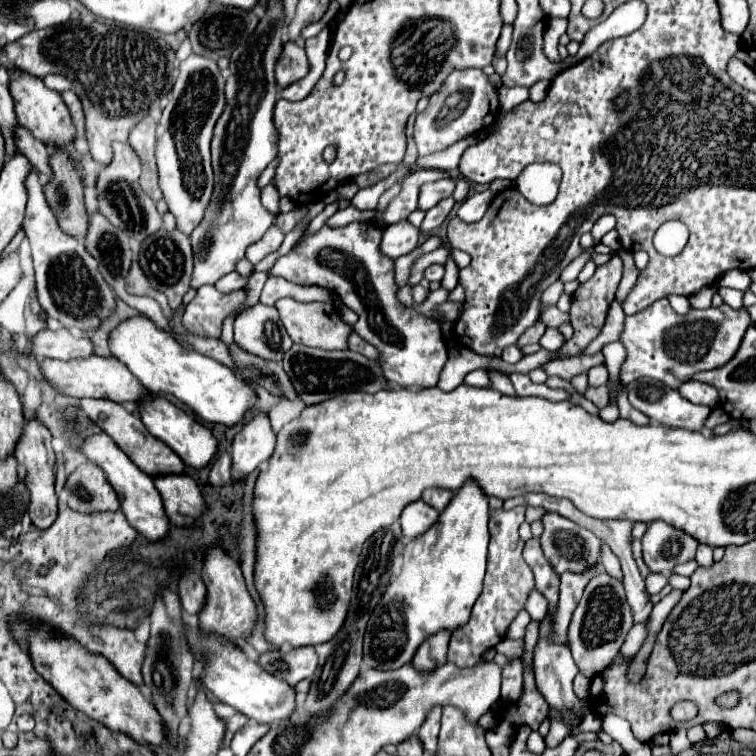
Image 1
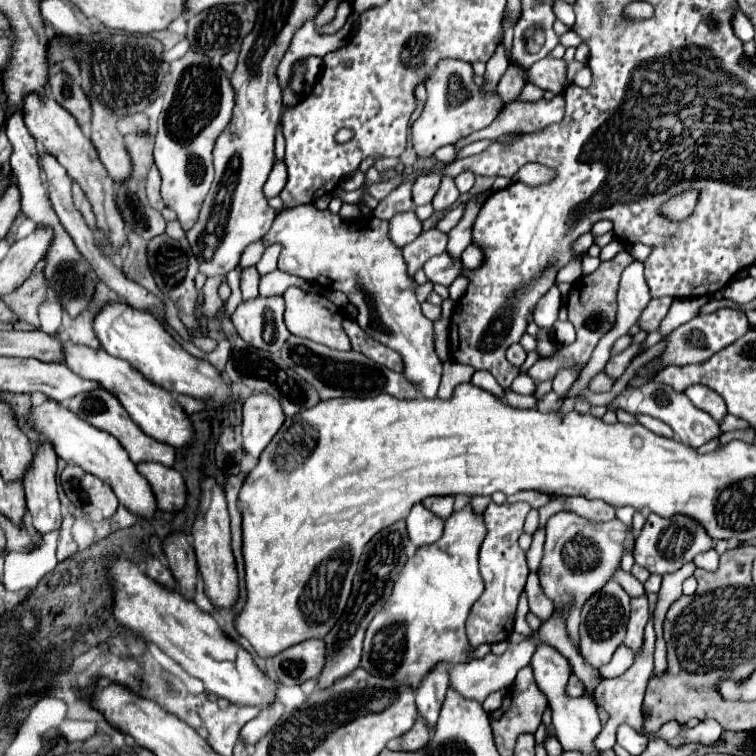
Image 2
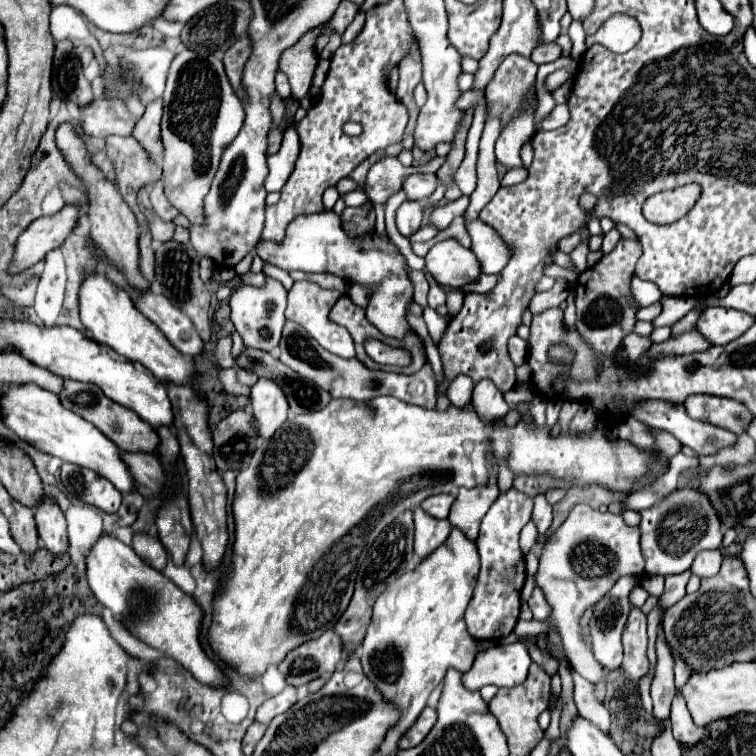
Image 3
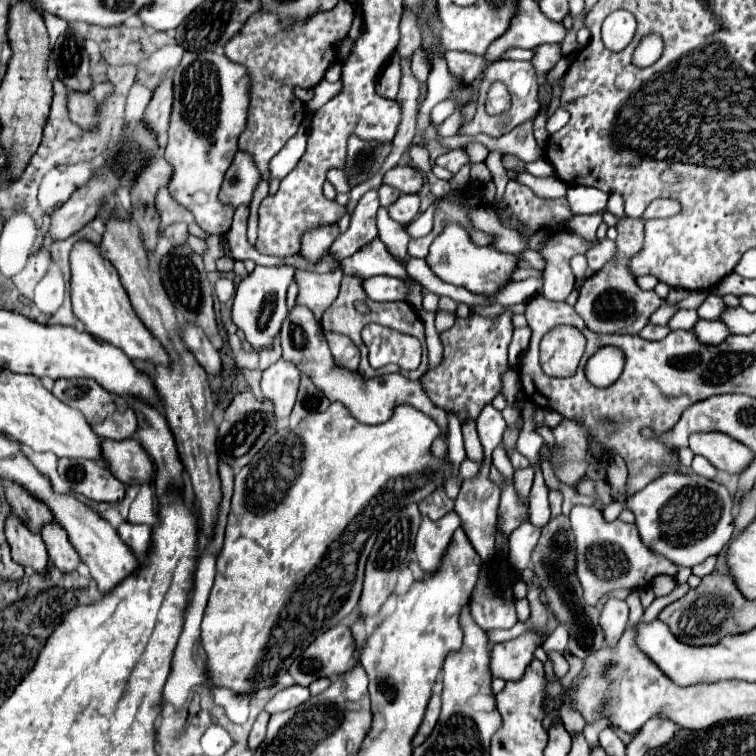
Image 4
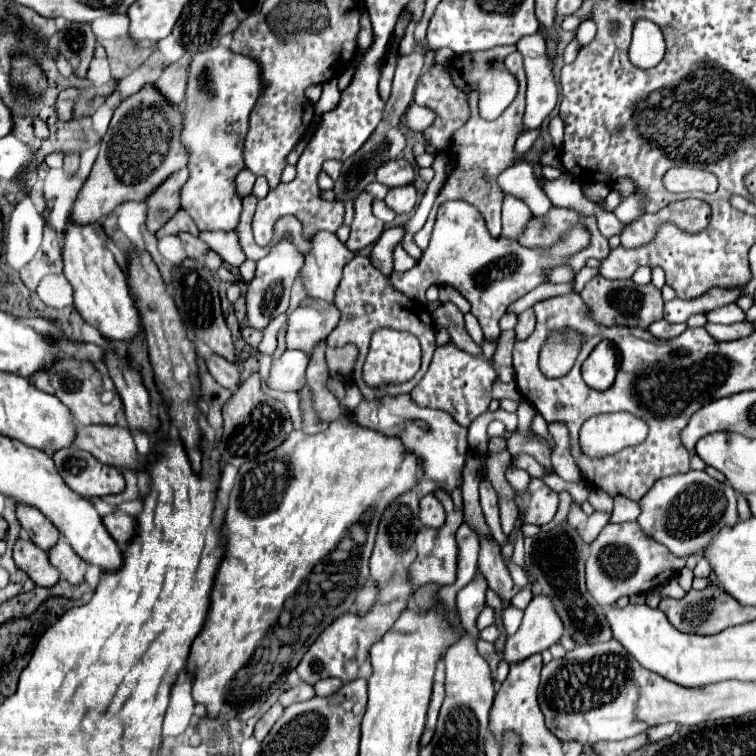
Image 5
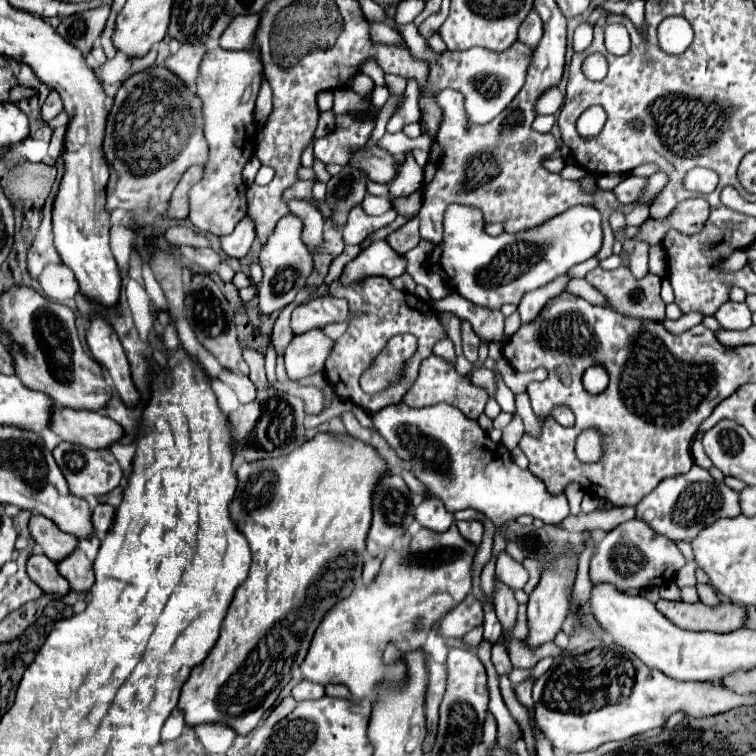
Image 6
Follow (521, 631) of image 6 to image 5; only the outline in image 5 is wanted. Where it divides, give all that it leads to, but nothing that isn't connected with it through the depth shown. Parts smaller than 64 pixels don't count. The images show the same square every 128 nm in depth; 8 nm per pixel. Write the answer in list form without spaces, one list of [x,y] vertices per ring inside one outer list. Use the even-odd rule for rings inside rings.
[[[508,606],[508,608],[500,614],[500,620],[502,620],[502,626],[504,626],[506,634],[512,636],[512,634],[518,630],[518,626],[520,626],[522,610],[518,610],[518,608],[514,608],[514,606]]]

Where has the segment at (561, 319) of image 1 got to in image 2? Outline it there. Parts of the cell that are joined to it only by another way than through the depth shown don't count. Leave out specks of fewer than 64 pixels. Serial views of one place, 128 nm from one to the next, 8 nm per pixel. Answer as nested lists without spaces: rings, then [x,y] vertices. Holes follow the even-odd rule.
[[[550,288],[548,294],[544,294],[540,298],[540,302],[536,304],[536,310],[534,310],[534,322],[540,326],[540,328],[546,328],[550,330],[552,324],[558,320],[558,310],[560,310],[560,292],[558,288]]]

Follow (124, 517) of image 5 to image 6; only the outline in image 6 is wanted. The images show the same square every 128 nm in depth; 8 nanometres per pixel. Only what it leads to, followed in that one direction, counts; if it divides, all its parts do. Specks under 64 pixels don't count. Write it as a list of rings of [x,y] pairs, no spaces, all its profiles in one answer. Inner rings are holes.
[[[98,504],[92,510],[92,524],[98,532],[98,538],[106,538],[108,530],[114,526],[114,516],[116,516],[116,508],[110,504]]]

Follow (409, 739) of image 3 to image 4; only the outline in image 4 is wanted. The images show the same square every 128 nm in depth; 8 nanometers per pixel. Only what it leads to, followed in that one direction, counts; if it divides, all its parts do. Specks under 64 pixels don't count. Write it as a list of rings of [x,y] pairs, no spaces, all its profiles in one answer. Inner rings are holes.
[[[434,694],[434,696],[430,698],[430,704],[428,704],[428,708],[426,708],[426,714],[424,714],[422,724],[420,724],[418,732],[416,732],[416,736],[412,738],[412,746],[414,746],[414,748],[420,746],[420,744],[430,736],[432,728],[434,728],[436,722],[438,722],[438,716],[440,716],[440,696]]]

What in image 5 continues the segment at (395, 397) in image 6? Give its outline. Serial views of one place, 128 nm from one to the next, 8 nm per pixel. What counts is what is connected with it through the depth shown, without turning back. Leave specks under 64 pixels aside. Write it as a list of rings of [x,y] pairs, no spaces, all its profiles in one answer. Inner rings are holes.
[[[355,255],[352,262],[349,262],[344,267],[342,280],[338,284],[338,292],[336,292],[334,304],[340,310],[340,322],[336,324],[336,328],[332,330],[332,334],[326,338],[326,344],[328,346],[344,346],[346,342],[354,342],[358,346],[360,356],[358,356],[358,362],[354,366],[354,382],[362,390],[362,396],[366,400],[374,400],[381,399],[385,395],[396,396],[396,394],[408,394],[408,392],[412,392],[412,386],[416,386],[422,380],[424,372],[428,370],[428,362],[432,360],[432,354],[434,354],[434,348],[436,348],[436,342],[434,342],[436,326],[434,326],[434,320],[430,318],[430,314],[426,312],[426,308],[424,306],[414,306],[406,296],[400,296],[400,292],[392,290],[390,284],[388,284],[388,280],[384,278],[384,274],[378,268],[372,266],[372,262],[368,260],[368,257],[360,255]],[[364,304],[372,304],[374,312],[366,314]],[[376,328],[396,328],[396,330],[406,330],[406,332],[412,332],[414,336],[418,336],[418,340],[422,344],[422,366],[420,366],[418,374],[412,380],[408,380],[408,382],[402,384],[383,384],[378,389],[364,384],[362,364],[364,364],[364,358],[368,354],[370,336],[372,336],[372,332]]]

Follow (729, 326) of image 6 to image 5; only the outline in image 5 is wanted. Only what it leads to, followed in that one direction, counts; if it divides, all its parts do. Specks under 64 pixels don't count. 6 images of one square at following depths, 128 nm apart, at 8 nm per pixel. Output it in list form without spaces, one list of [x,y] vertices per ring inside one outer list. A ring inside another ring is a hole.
[[[726,304],[722,308],[710,310],[706,312],[708,322],[718,322],[718,324],[736,324],[736,322],[744,322],[746,314],[736,306],[736,304]]]

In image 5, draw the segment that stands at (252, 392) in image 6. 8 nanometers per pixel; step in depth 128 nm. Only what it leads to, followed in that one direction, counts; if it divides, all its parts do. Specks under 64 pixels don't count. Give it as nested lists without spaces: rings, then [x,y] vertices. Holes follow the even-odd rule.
[[[212,354],[212,356],[206,360],[206,368],[208,368],[208,372],[212,374],[212,378],[214,378],[220,386],[230,388],[230,390],[234,390],[234,388],[238,386],[238,378],[240,378],[240,376],[238,376],[236,366],[234,366],[232,362],[224,360],[222,356]]]

